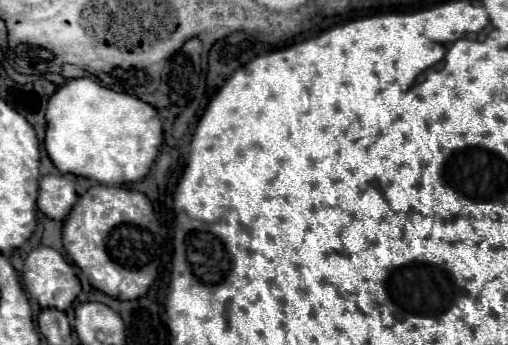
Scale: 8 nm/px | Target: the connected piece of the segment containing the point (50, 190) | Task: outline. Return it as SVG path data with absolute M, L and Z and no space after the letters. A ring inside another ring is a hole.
M45 175L39 179L39 211L55 221L63 221L77 201L75 183L65 175Z

